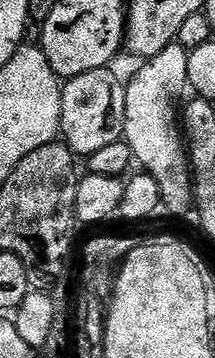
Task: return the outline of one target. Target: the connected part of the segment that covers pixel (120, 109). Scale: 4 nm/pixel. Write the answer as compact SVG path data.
M103 67L67 80L61 93L61 127L63 142L76 157L89 157L123 140L126 121L126 83Z

